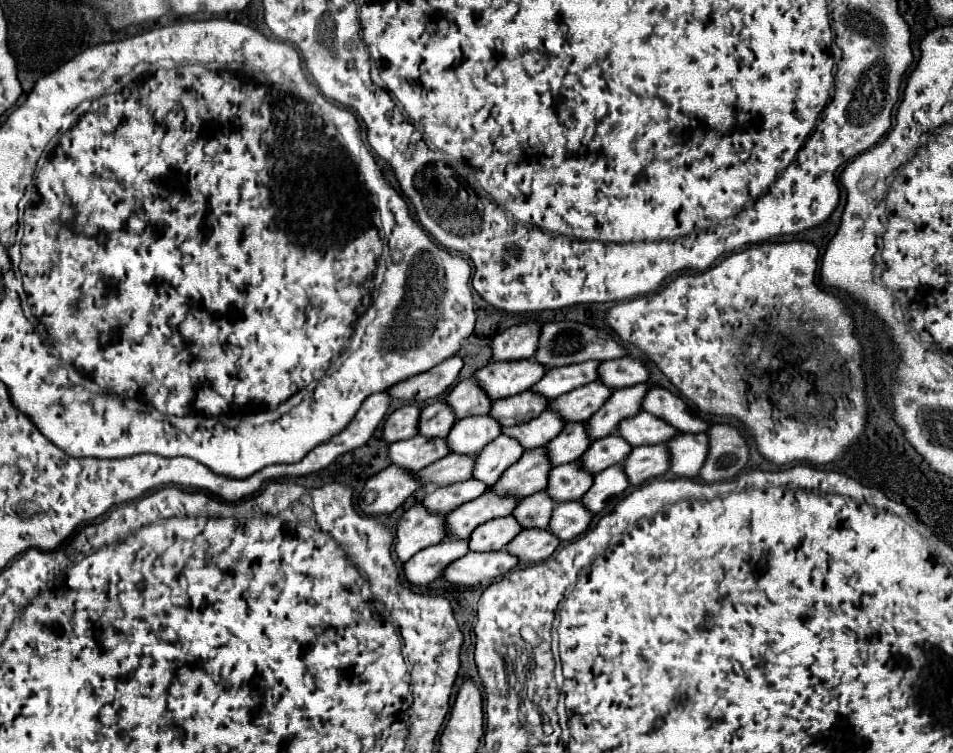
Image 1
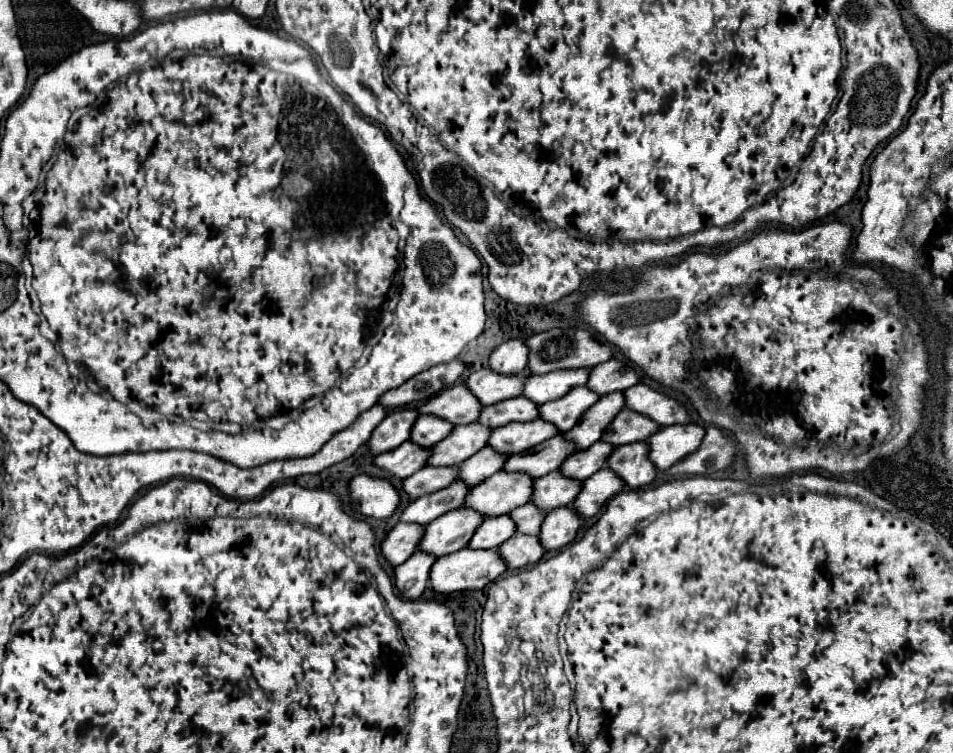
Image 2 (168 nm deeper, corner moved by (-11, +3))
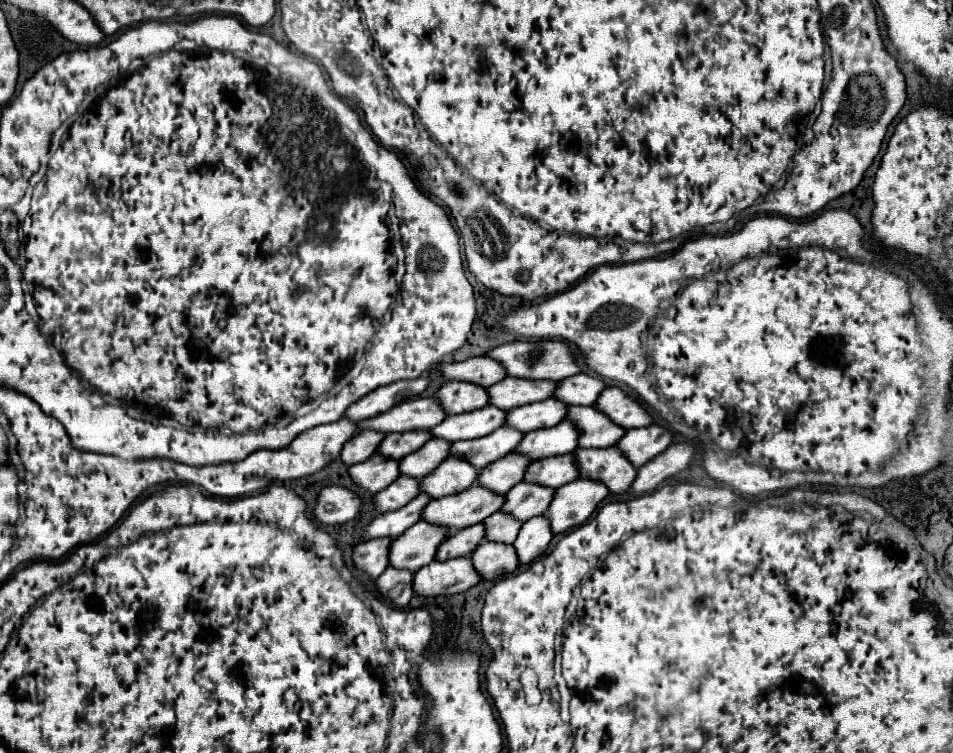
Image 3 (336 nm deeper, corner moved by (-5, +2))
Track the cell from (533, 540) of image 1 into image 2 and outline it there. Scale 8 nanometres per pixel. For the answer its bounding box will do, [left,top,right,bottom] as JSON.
[496,534,544,570]

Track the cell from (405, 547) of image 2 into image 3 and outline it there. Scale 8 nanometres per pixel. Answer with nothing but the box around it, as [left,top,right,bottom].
[354,537,394,579]

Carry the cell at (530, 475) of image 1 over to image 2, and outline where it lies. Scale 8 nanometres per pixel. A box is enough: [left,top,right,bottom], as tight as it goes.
[464,472,532,516]

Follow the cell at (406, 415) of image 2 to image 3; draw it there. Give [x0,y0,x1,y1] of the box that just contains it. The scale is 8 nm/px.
[340,429,384,467]

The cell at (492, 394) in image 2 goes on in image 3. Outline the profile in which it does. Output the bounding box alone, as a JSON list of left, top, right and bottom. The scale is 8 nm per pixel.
[438,381,488,415]

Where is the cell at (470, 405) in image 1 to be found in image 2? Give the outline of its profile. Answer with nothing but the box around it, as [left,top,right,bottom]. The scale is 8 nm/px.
[416,382,482,426]

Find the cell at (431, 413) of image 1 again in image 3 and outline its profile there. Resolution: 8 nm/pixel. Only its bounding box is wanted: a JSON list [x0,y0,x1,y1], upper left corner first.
[378,429,432,459]

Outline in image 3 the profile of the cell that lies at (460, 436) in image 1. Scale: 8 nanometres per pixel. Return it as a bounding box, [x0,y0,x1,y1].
[400,439,452,479]

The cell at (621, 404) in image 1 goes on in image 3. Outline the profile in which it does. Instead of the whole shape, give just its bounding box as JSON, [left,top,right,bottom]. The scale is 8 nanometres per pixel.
[516,419,580,459]

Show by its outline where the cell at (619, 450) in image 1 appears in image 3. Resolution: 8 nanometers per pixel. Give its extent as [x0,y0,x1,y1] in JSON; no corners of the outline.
[524,453,580,489]

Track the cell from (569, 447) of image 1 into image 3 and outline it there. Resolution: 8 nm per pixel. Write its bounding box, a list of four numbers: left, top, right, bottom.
[478,455,530,493]

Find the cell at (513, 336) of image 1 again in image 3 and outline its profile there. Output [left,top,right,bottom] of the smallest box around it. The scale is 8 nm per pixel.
[440,355,506,389]

